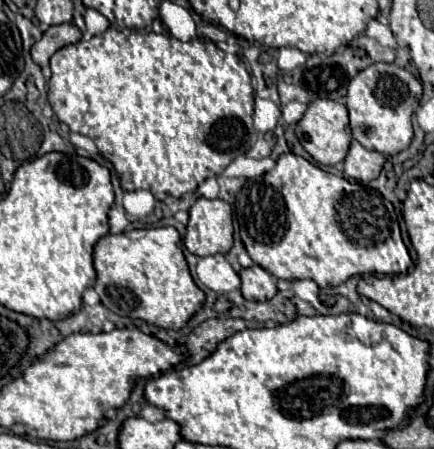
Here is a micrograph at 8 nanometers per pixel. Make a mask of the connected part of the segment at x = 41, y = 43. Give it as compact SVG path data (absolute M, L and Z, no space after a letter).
M72 22L50 26L42 34L42 38L32 46L32 58L38 66L48 66L48 60L56 50L60 50L68 44L76 44L80 38L82 38L82 32Z

